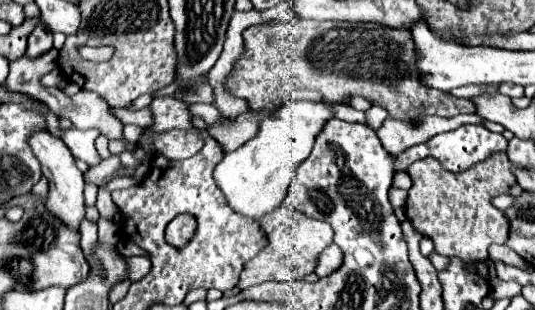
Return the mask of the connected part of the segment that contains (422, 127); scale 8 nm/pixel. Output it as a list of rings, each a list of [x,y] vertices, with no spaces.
[[[475,113],[456,115],[452,119],[426,117],[424,123],[420,123],[420,125],[408,125],[400,119],[388,117],[376,135],[380,137],[382,147],[390,155],[400,155],[408,147],[424,143],[438,133],[452,131],[452,129],[458,129],[458,127],[466,124],[481,124],[482,121],[483,119]]]

